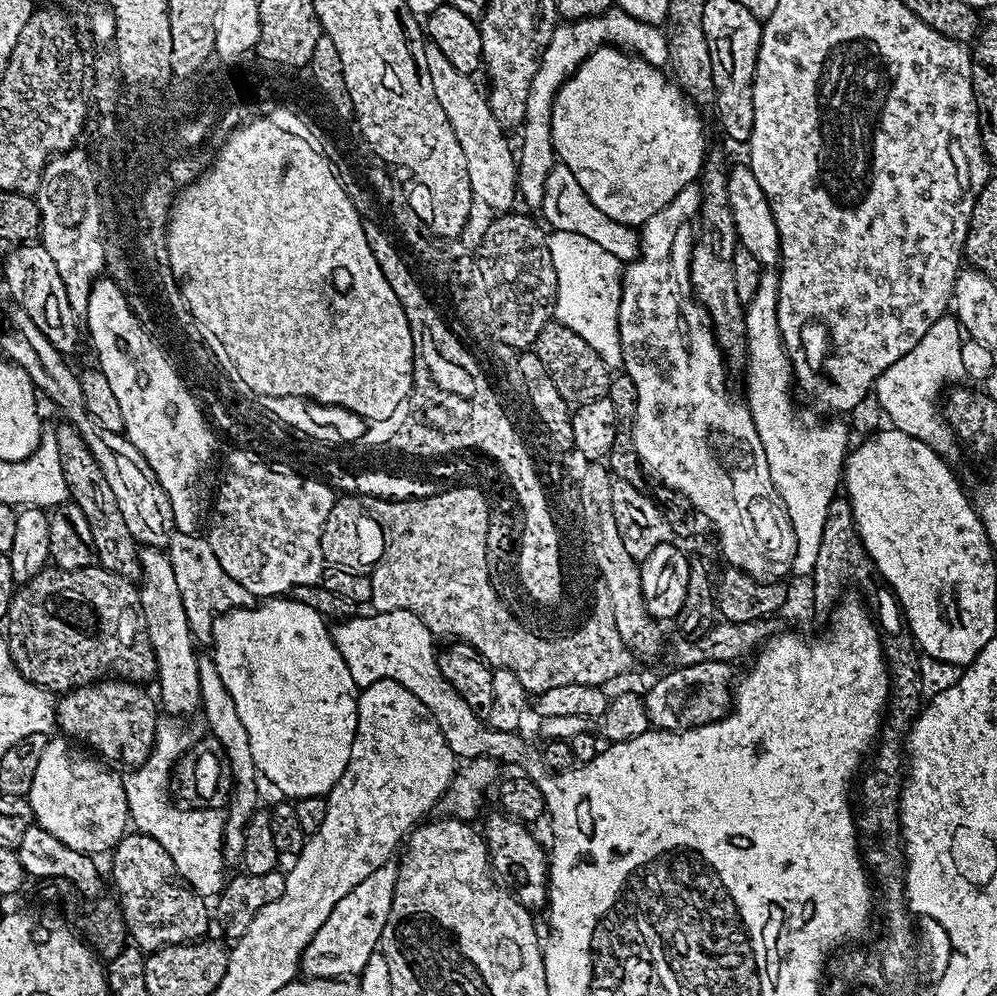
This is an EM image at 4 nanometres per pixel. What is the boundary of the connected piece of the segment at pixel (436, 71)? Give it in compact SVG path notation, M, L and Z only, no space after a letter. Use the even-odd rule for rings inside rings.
M436 62L431 63L428 70L436 100L465 152L473 197L479 203L481 200L486 207L493 208L493 213L511 213L515 209L512 207L518 204L518 160L514 148L504 137L505 129L493 118L487 97L476 88L467 73L458 72L447 64L440 66Z

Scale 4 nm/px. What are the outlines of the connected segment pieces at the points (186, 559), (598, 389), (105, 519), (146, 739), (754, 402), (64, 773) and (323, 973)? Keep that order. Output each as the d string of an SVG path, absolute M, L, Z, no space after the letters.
M173 535L166 549L168 561L174 570L174 582L178 582L178 594L182 594L182 606L186 610L188 624L194 630L211 629L217 616L227 614L237 608L251 608L254 598L246 586L234 582L226 570L222 570L222 562L214 558L214 550L203 535Z
M549 322L538 334L534 350L538 358L542 358L542 366L546 366L550 378L554 378L558 394L562 394L562 398L568 401L569 405L579 406L590 400L607 397L608 388L614 379L613 373L608 373L611 372L610 366L600 357L598 350L594 350L594 346L586 342L586 338L574 334L574 330L559 322Z
M67 422L54 430L54 435L58 442L58 453L60 453L60 463L64 480L70 492L69 499L76 504L82 514L86 517L86 522L90 525L90 534L93 535L97 563L112 573L126 577L128 580L137 581L143 575L143 568L140 565L139 547L136 540L130 534L130 528L119 509L118 498L114 495L114 490L107 484L107 479L103 477L102 468L90 454L89 447L85 440L72 424Z
M108 678L103 682L88 684L85 688L74 688L57 699L56 728L64 731L61 733L65 737L81 745L89 744L93 748L89 749L105 761L121 760L124 764L143 765L156 743L158 723L157 701L153 693L151 696L144 688L147 687L119 678Z
M765 270L758 291L744 309L744 337L746 339L746 365L748 364L748 397L746 403L754 418L754 426L758 430L758 438L762 438L762 450L766 450L766 462L770 466L770 478L786 506L786 514L790 518L790 526L794 526L796 549L792 559L791 571L804 578L811 577L814 562L818 562L818 546L822 543L822 530L826 527L826 510L830 510L830 502L838 494L844 474L844 462L848 459L850 428L840 418L824 418L821 424L811 424L804 420L802 413L796 409L792 401L794 396L794 377L792 363L784 345L778 324L778 294L780 293L780 277L775 271Z
M49 739L42 758L38 758L34 782L30 782L26 799L32 808L33 821L58 838L58 842L70 846L70 850L85 854L111 853L130 828L125 781L119 780L108 769L111 767L95 755L83 756L71 739L59 739Z
M389 862L378 866L378 870L374 870L374 874L370 874L370 878L362 878L362 882L358 882L358 886L354 886L354 890L350 890L350 894L346 894L346 898L342 898L342 902L338 902L338 906L334 906L334 910L330 912L330 918L326 918L326 922L322 924L318 934L314 934L314 938L300 956L299 971L305 977L313 980L352 978L364 969L371 956L377 955L380 935L386 926L386 918L390 918L390 906L394 902L399 874L399 867L395 863Z

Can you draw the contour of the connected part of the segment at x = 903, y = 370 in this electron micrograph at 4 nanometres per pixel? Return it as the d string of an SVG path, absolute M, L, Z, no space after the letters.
M945 314L926 330L922 342L910 350L894 366L890 366L876 380L874 395L880 403L887 423L893 428L918 438L941 454L947 453L948 443L954 440L954 432L947 419L936 409L936 399L947 386L948 380L964 376L962 366L962 327L955 315Z

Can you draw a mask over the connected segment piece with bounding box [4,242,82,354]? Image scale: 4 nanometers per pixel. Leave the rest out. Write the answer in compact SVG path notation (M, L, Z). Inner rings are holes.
M29 242L11 249L8 261L4 264L4 280L8 283L8 292L13 296L15 307L23 312L46 334L46 342L54 346L54 350L71 354L82 340L82 324L77 314L70 306L66 286L58 274L54 259L50 258L40 242ZM80 322L80 324L79 324Z

